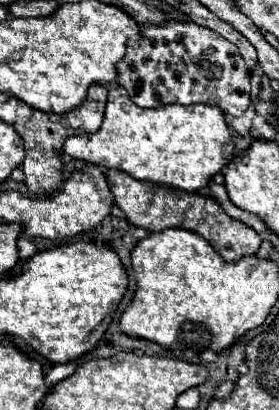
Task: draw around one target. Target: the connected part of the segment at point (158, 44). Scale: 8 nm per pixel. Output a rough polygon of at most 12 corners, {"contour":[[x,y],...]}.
{"contour":[[195,22],[141,26],[117,64],[141,108],[241,116],[249,70]]}

